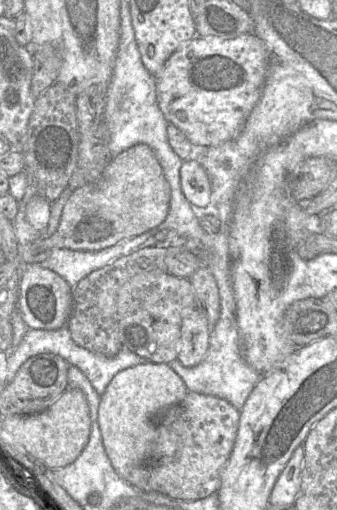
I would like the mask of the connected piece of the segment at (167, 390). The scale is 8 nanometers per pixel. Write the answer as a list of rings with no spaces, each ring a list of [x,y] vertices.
[[[146,362],[117,373],[101,396],[98,423],[106,454],[118,475],[140,490],[149,490],[148,461],[157,417],[187,392],[183,380],[168,364]]]

